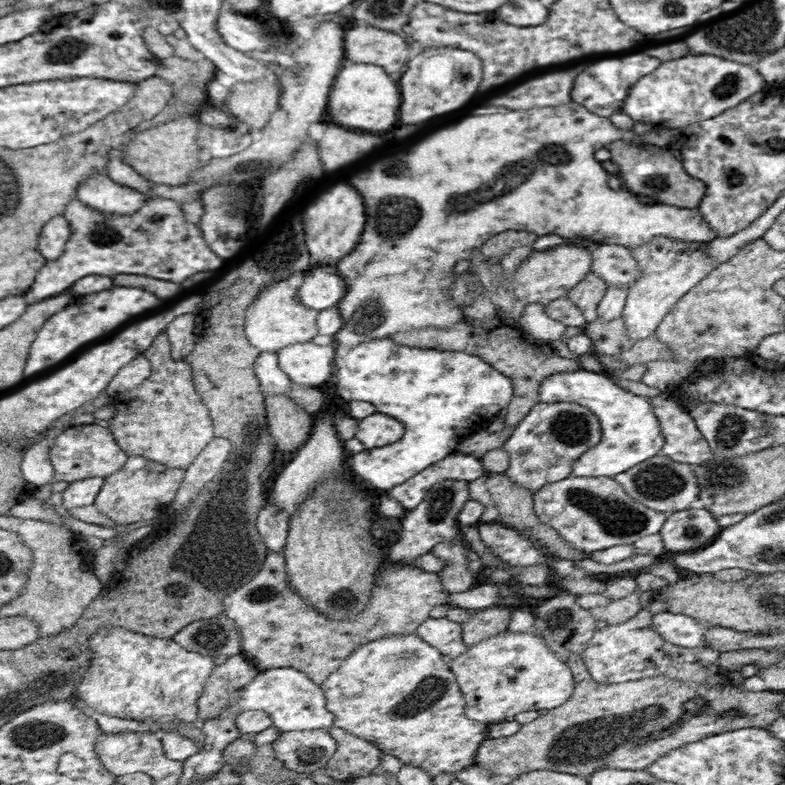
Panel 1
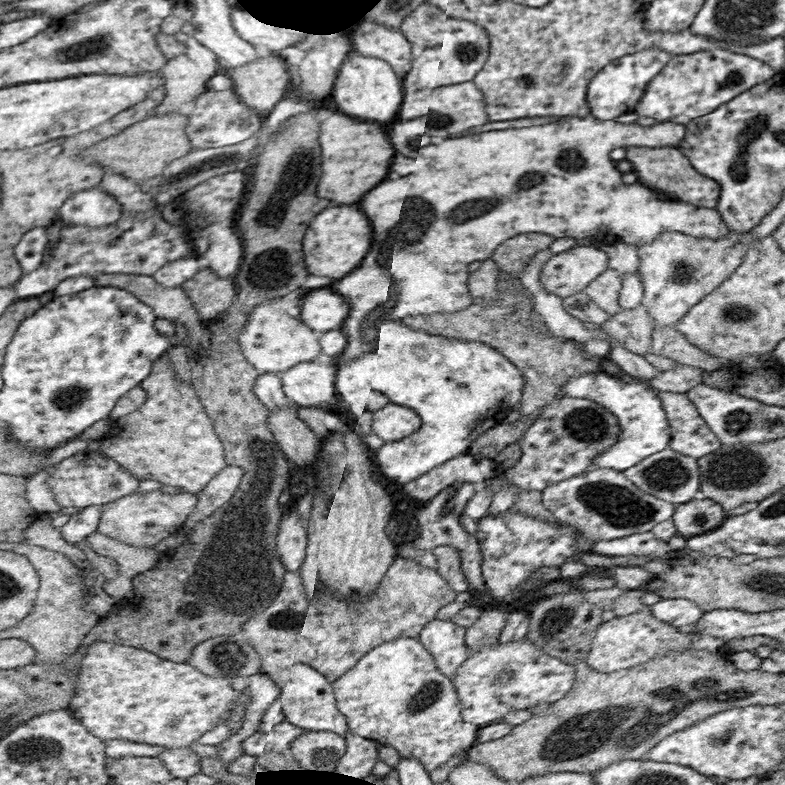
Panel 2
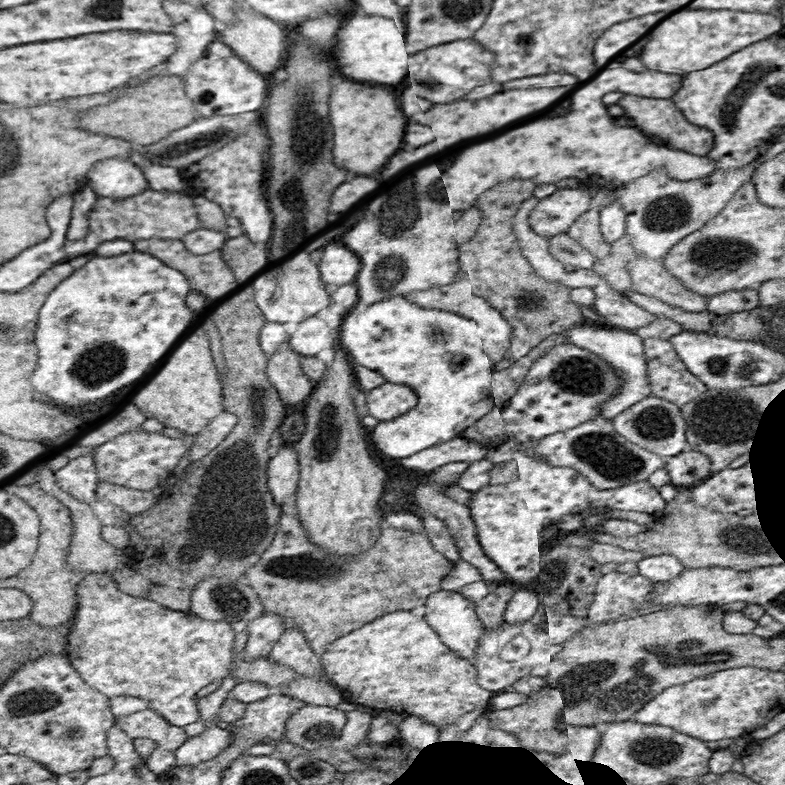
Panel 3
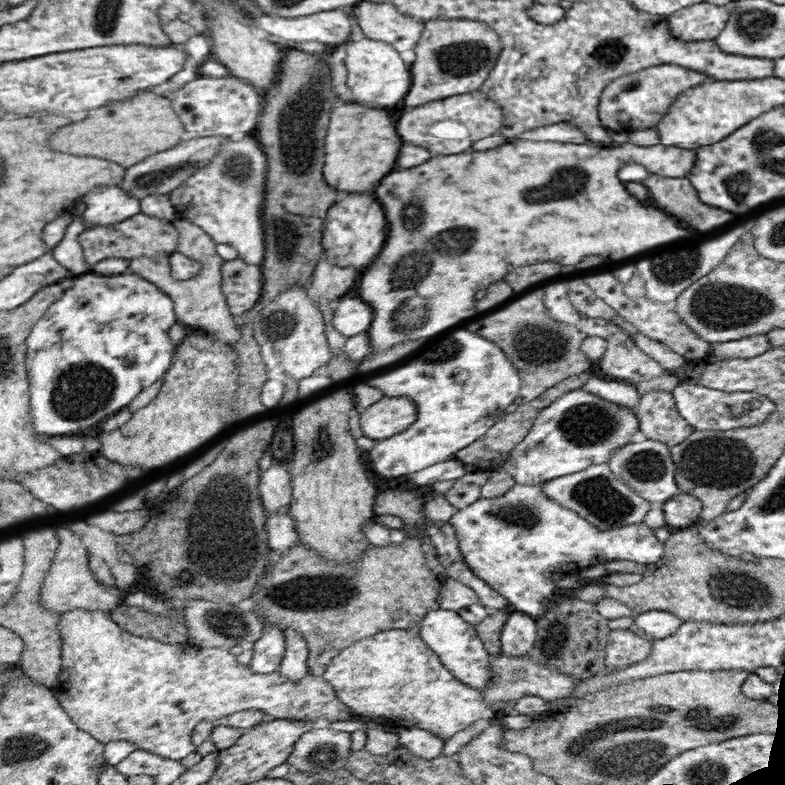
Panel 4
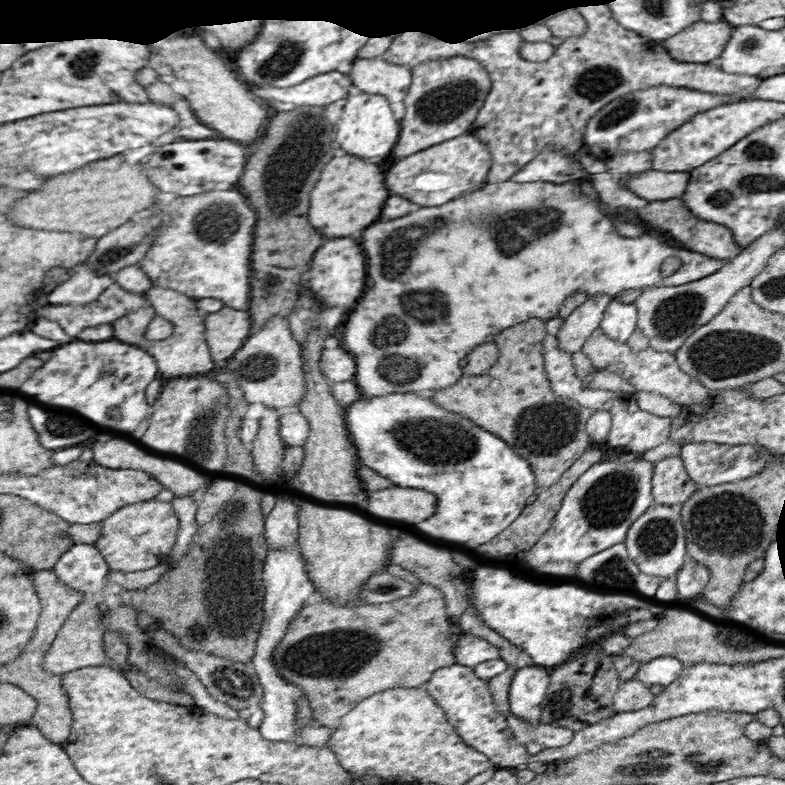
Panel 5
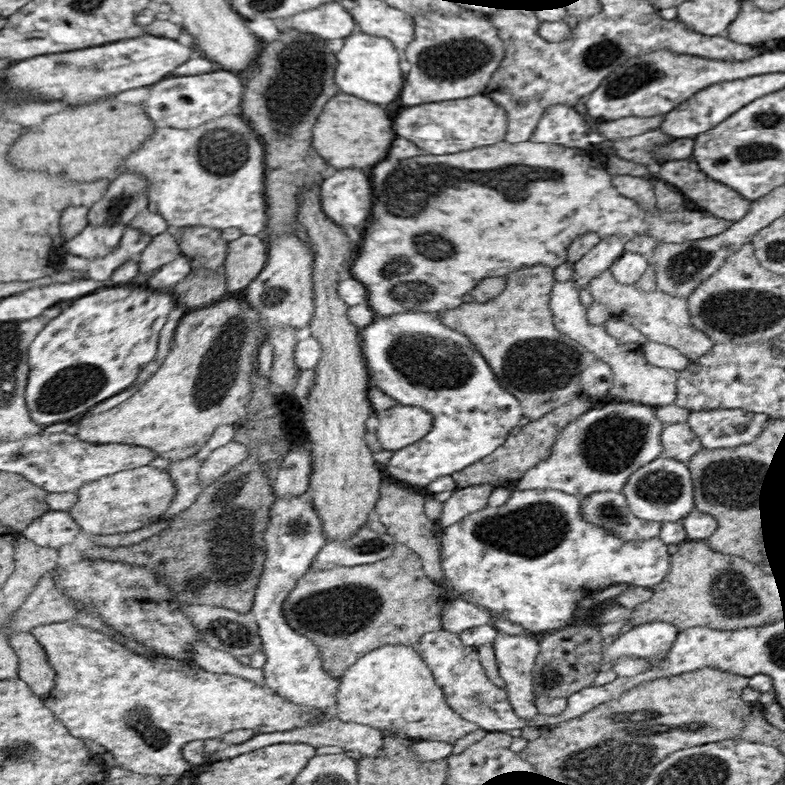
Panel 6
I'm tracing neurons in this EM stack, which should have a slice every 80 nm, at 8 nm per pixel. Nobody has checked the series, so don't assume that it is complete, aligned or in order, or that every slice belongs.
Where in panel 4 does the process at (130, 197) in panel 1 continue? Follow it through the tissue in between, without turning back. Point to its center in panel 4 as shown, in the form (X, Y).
(109, 204)

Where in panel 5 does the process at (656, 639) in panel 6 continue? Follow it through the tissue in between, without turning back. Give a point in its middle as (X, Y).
(663, 671)

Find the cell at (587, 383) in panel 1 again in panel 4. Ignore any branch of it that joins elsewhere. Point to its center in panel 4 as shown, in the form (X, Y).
(627, 396)

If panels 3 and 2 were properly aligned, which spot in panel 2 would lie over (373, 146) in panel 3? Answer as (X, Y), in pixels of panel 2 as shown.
(361, 174)

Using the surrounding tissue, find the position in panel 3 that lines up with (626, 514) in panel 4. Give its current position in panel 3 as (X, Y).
(633, 469)

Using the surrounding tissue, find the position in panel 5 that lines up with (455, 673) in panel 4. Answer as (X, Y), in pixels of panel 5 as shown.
(461, 728)

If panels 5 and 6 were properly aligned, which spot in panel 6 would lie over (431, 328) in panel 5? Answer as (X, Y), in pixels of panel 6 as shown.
(438, 261)

